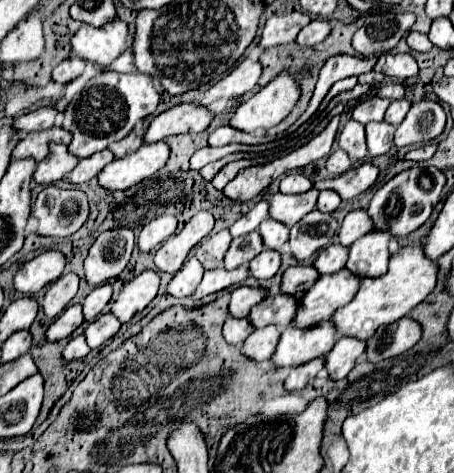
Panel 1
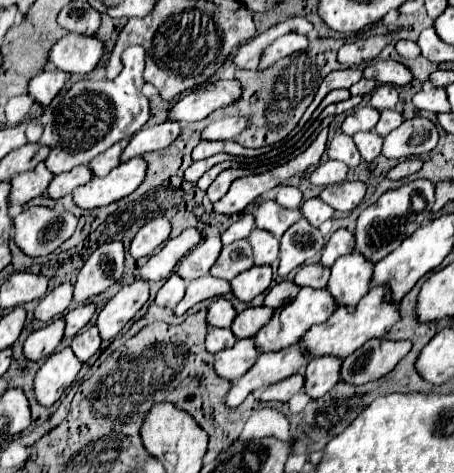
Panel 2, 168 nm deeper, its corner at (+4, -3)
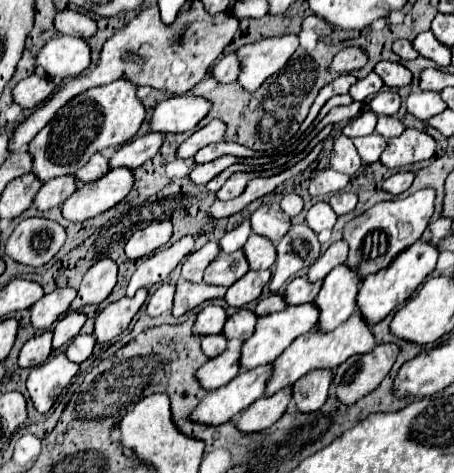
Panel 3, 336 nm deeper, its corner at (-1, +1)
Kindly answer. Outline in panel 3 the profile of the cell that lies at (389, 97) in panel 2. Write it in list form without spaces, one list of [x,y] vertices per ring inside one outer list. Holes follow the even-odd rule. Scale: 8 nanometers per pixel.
[[[386,88],[386,90],[378,92],[378,94],[372,98],[372,102],[368,104],[368,108],[370,108],[376,116],[394,116],[394,114],[398,112],[398,108],[400,108],[400,98],[398,98],[396,90]]]

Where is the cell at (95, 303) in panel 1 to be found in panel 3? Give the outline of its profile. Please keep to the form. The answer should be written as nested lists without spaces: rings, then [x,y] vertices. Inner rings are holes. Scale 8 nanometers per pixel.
[[[68,312],[68,314],[64,314],[64,318],[58,320],[56,326],[54,326],[54,330],[52,330],[52,332],[54,332],[52,348],[58,350],[58,348],[64,346],[68,340],[72,340],[72,338],[80,332],[80,328],[84,326],[84,322],[86,322],[86,316],[84,316],[84,314],[78,314],[78,312]]]

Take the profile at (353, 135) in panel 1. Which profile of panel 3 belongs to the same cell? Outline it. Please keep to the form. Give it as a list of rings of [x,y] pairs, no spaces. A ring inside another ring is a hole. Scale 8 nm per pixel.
[[[338,136],[334,140],[334,148],[330,154],[330,166],[348,176],[354,176],[360,170],[362,160],[348,136]]]

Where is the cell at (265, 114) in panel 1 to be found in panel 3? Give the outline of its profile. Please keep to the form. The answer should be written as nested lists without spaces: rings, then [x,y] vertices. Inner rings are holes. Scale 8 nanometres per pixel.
[[[212,120],[210,124],[206,124],[204,128],[196,130],[176,152],[176,158],[192,158],[200,148],[208,146],[208,144],[216,144],[224,138],[224,132],[226,132],[226,124],[220,122],[220,120]]]

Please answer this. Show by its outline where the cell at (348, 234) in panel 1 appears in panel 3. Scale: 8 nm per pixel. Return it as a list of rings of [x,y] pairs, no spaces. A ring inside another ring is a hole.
[[[338,240],[338,242],[334,242],[334,244],[316,260],[314,266],[310,266],[310,270],[308,270],[306,276],[310,276],[312,282],[326,278],[326,274],[328,274],[332,268],[336,268],[336,266],[340,266],[340,264],[346,262],[346,256],[348,256],[348,244],[346,244],[344,240]]]

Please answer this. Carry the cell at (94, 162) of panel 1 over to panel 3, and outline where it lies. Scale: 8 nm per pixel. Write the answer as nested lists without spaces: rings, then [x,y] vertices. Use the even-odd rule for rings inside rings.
[[[58,176],[50,182],[46,182],[38,194],[34,196],[32,204],[44,212],[50,210],[50,206],[62,206],[62,202],[76,190],[76,180],[74,176]]]

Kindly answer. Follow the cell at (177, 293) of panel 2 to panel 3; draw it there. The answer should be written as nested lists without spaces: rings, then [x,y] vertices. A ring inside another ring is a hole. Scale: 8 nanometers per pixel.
[[[162,284],[148,300],[146,314],[148,316],[160,316],[162,312],[168,312],[172,308],[174,300],[174,286],[172,284]]]

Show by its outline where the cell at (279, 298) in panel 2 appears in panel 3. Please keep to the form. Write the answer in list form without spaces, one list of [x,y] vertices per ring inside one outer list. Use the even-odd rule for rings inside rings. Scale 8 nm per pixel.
[[[272,294],[272,296],[268,296],[268,298],[264,298],[264,300],[258,302],[254,314],[256,316],[266,316],[266,314],[274,314],[274,312],[284,310],[284,308],[286,308],[284,296],[282,294]]]

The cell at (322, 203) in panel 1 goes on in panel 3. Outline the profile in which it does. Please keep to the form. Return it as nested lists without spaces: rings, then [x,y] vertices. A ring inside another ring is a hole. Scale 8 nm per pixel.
[[[316,202],[310,210],[308,210],[308,214],[306,214],[306,222],[308,222],[308,226],[318,234],[318,232],[322,232],[322,230],[332,230],[334,228],[334,224],[336,224],[336,214],[332,212],[332,208],[328,206],[328,202]]]

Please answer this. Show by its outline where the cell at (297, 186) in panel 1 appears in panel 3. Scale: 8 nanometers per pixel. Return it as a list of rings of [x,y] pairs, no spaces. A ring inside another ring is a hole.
[[[290,192],[290,194],[286,194],[286,196],[282,198],[280,208],[282,208],[288,216],[298,216],[298,214],[302,212],[302,198],[300,198],[298,194]]]

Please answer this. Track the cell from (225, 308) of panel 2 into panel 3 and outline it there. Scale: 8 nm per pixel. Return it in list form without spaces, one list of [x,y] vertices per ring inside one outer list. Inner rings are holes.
[[[206,306],[202,312],[196,316],[192,332],[196,336],[206,336],[206,334],[220,334],[226,322],[226,312],[220,306]]]

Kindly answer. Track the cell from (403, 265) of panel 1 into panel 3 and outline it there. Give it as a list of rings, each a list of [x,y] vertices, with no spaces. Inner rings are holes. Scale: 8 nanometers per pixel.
[[[354,312],[344,324],[340,324],[336,330],[328,332],[328,334],[318,334],[316,330],[310,330],[308,334],[302,334],[300,338],[296,338],[274,362],[272,362],[272,374],[270,380],[266,382],[266,392],[264,396],[272,396],[276,394],[280,388],[292,386],[298,378],[302,378],[304,374],[312,372],[312,370],[320,370],[320,368],[338,368],[342,362],[346,362],[350,356],[354,354],[366,354],[374,348],[374,336],[372,336],[372,328],[360,318],[358,312]]]

